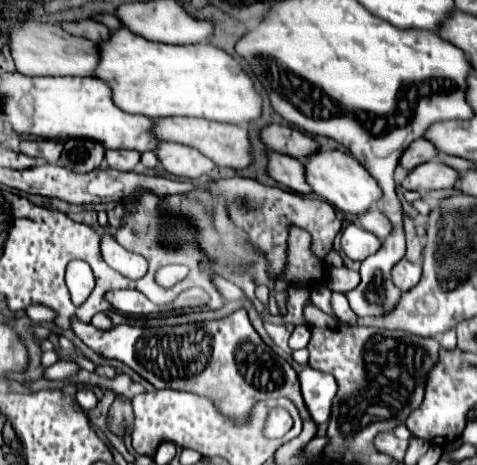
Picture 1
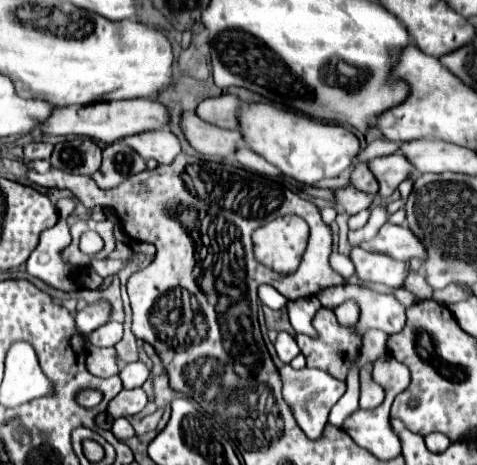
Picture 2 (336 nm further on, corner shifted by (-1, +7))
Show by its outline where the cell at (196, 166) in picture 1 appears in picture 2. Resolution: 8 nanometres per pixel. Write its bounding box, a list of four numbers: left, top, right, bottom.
[126,129,182,163]

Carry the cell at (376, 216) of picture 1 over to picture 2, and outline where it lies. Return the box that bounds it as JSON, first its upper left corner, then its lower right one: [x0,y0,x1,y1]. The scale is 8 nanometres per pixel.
[336,185,372,215]

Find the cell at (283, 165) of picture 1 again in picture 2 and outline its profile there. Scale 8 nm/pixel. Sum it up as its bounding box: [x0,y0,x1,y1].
[182,111,242,157]

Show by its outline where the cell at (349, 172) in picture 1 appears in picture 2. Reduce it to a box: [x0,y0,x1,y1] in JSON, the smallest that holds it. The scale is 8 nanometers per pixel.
[240,103,360,185]

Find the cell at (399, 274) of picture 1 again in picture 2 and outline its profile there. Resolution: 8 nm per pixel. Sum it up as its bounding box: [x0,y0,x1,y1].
[350,247,408,289]

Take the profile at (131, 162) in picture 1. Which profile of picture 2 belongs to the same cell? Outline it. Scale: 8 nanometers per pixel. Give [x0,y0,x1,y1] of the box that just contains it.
[92,139,146,189]

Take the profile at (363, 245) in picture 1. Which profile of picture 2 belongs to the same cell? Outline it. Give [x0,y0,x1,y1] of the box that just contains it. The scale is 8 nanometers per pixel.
[360,221,424,263]

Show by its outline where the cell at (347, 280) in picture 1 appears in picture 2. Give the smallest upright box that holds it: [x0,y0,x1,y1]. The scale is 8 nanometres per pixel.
[334,301,360,325]

